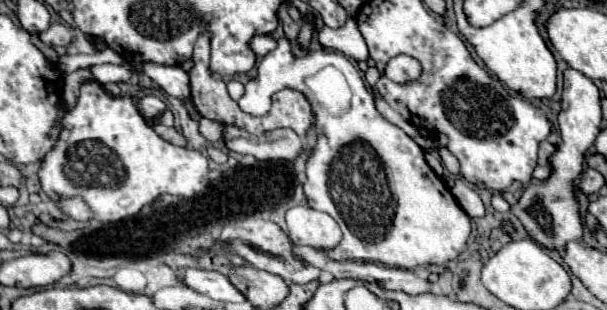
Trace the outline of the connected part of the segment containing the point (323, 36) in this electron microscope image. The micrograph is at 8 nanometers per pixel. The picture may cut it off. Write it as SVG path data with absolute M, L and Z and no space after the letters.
M348 18L348 22L336 30L324 26L318 36L320 36L320 44L324 48L342 52L356 62L368 60L368 48L366 48L366 42L364 42L354 18Z

